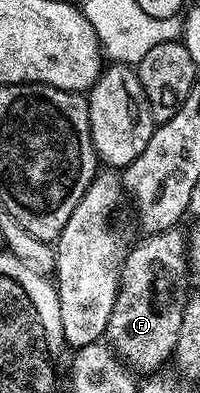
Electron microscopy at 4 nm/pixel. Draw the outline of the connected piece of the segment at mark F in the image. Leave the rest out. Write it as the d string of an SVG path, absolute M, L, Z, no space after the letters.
M179 231L157 232L147 237L145 244L140 244L118 268L118 287L114 298L114 310L110 310L110 322L104 331L106 343L115 353L116 359L123 362L133 373L156 372L172 359L174 342L178 342L178 326L182 326L182 311L172 304L164 304L160 292L172 288L172 263L182 256L182 236Z

